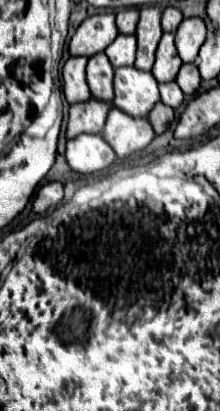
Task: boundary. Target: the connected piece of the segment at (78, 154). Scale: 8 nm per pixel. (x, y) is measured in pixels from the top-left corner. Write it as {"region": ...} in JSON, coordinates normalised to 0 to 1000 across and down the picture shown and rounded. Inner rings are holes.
{"region":[[[350,328],[305,343],[305,397],[350,421],[432,421],[523,392],[523,367],[459,328]]]}

